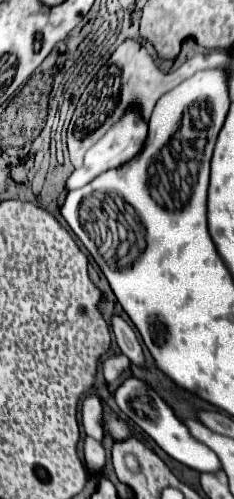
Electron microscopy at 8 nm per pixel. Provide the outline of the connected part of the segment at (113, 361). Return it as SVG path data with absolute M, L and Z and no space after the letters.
M121 353L121 355L111 355L103 361L103 377L107 383L117 381L129 367L129 359Z

